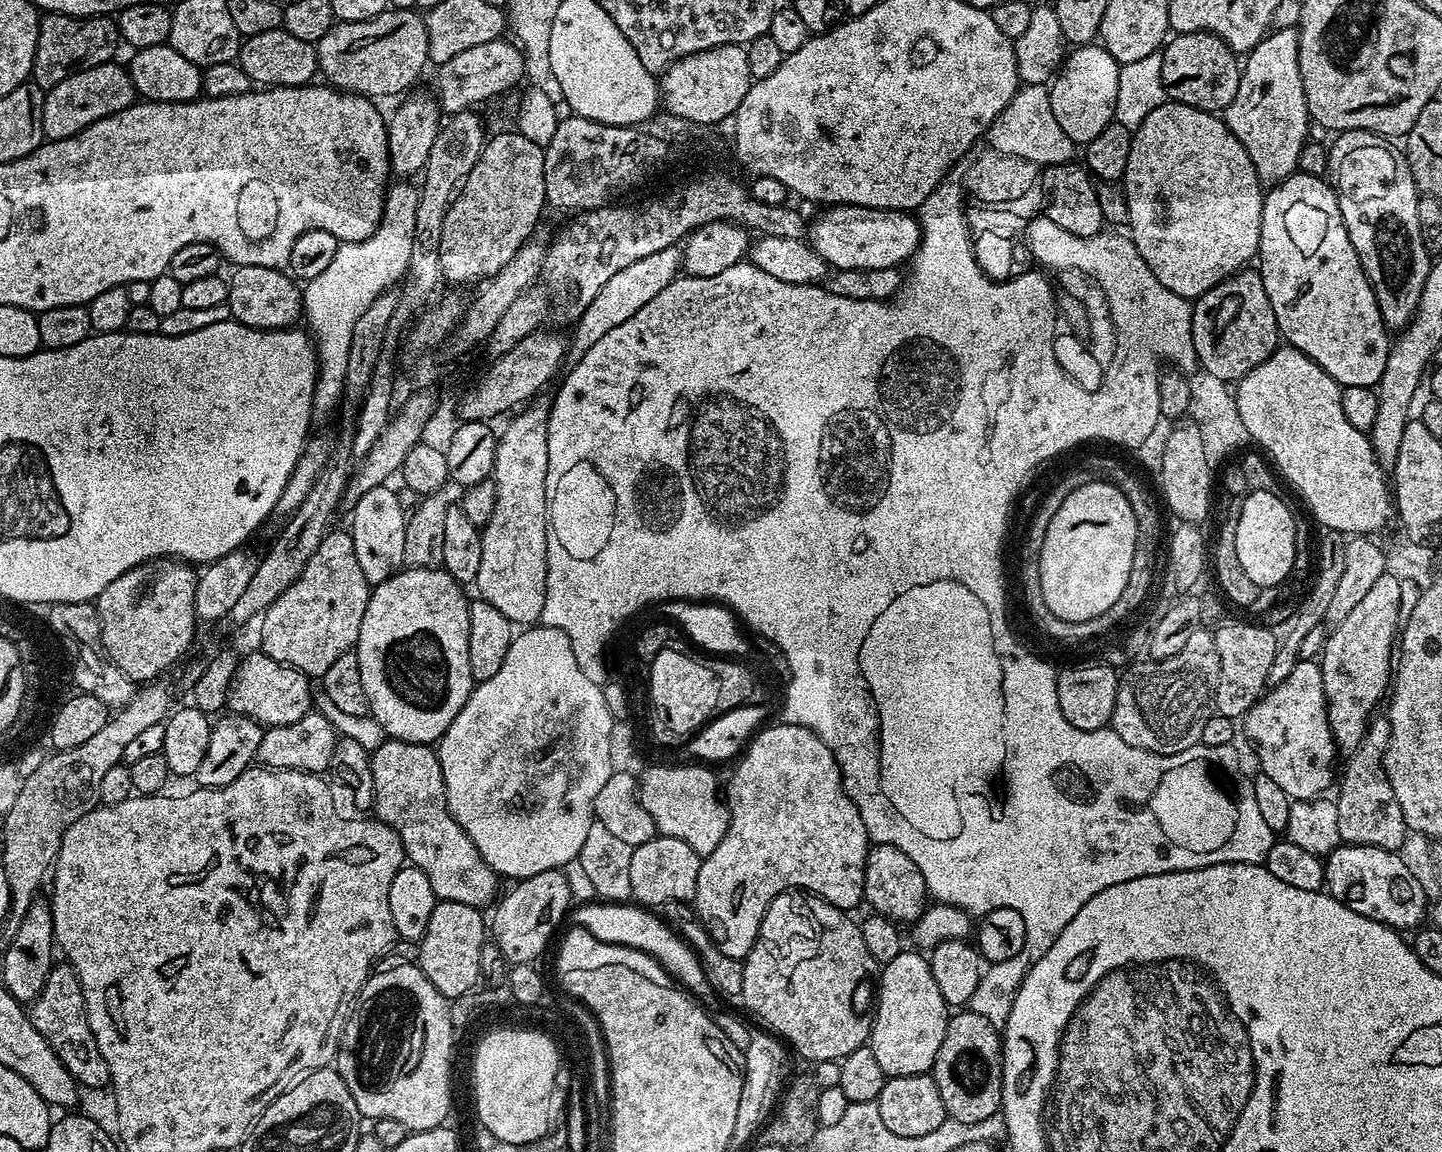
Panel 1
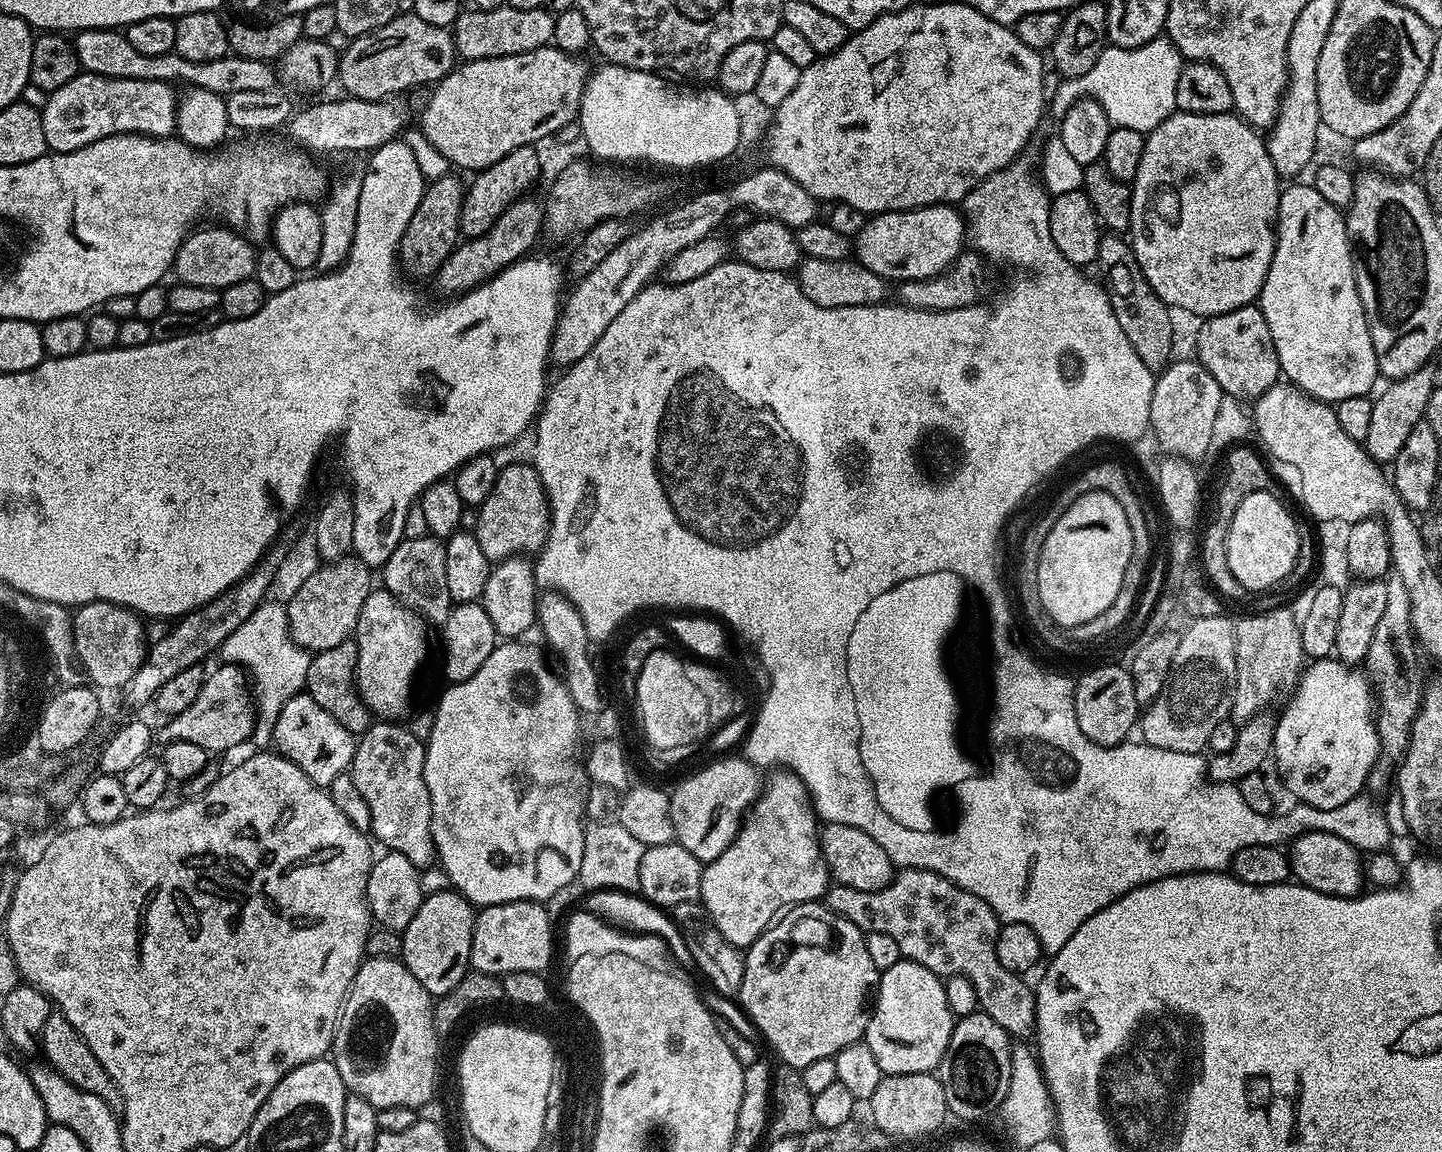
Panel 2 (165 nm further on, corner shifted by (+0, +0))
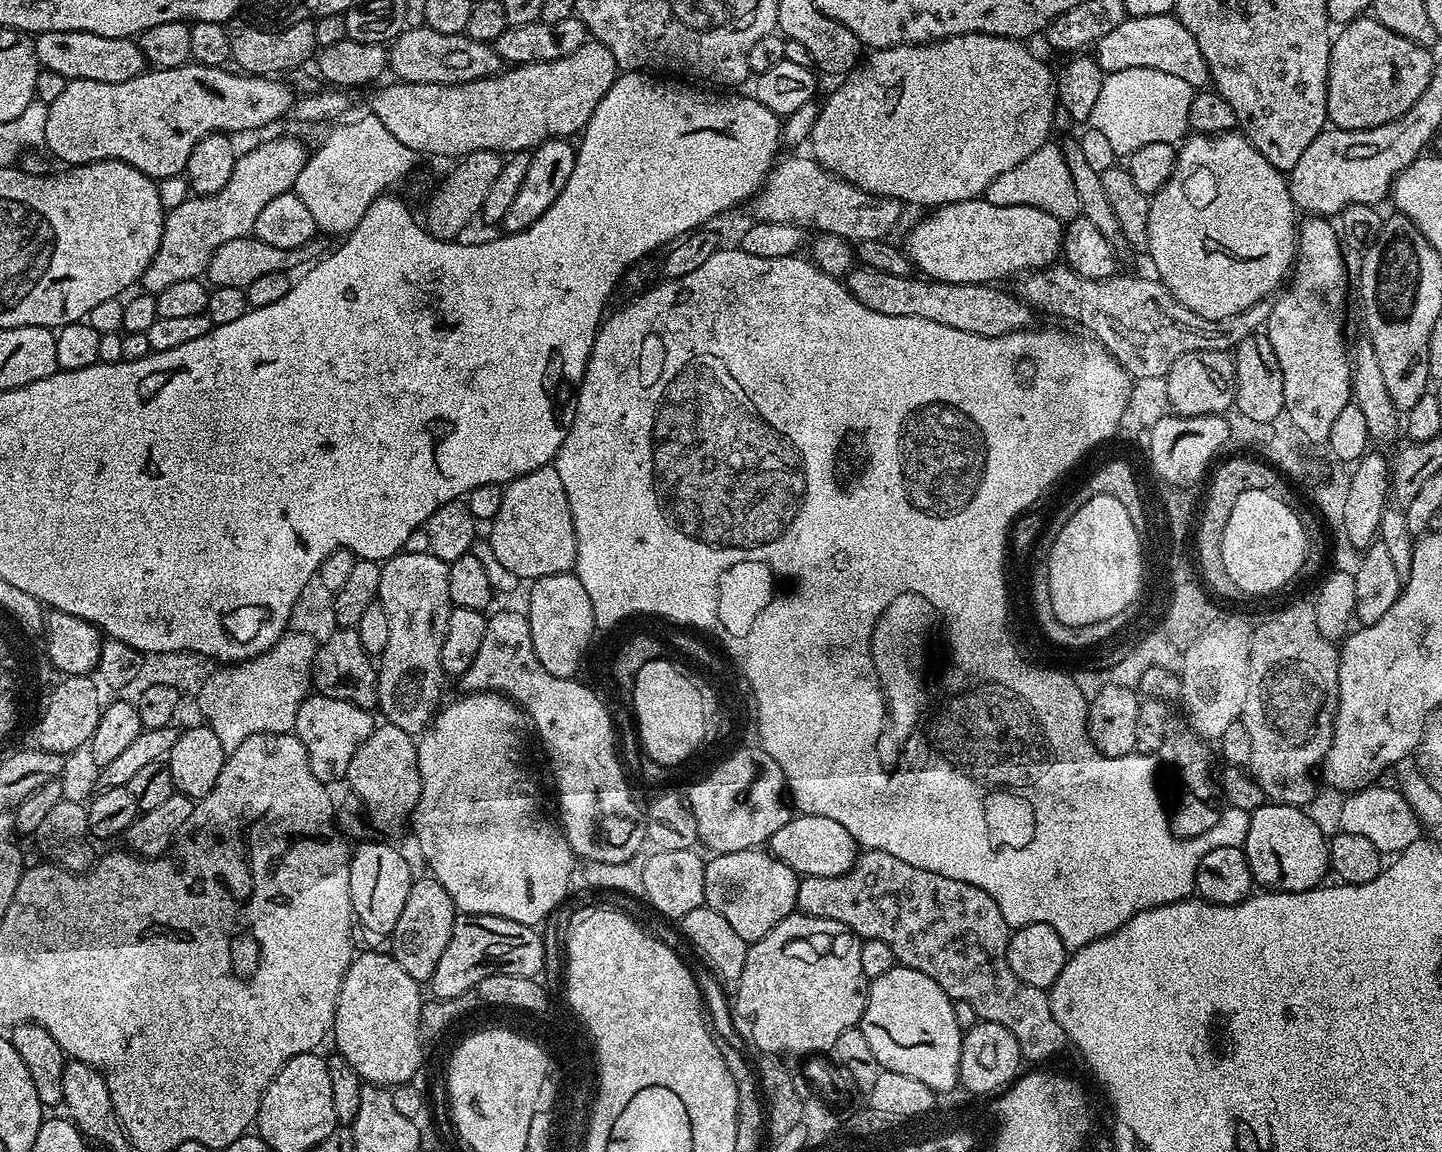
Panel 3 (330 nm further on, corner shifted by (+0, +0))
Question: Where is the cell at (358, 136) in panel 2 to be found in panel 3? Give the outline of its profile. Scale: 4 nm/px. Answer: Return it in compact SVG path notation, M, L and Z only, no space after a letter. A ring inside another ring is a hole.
M280 136L277 140L264 140L257 148L252 148L249 152L241 151L236 157L234 174L230 174L230 182L226 182L222 190L209 196L189 195L187 200L183 200L177 208L171 209L165 215L160 245L142 277L143 291L155 294L166 290L166 286L171 286L174 282L186 282L203 277L210 258L214 250L218 250L218 246L222 246L224 242L234 242L234 238L253 235L252 227L259 212L273 198L278 198L278 194L286 194L295 189L298 174L302 174L302 166L308 161L309 155L309 149L304 149L303 142L295 140L292 136Z

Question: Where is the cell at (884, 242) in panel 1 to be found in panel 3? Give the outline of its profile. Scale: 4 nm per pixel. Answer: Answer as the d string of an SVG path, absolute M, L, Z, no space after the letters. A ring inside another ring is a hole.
M983 198L963 200L953 204L939 205L929 211L925 220L920 220L908 232L908 241L902 244L913 269L921 277L942 280L951 284L986 284L1000 282L1003 276L1015 272L1027 274L1047 268L1062 252L1062 224L1044 210L1034 206L994 206Z

